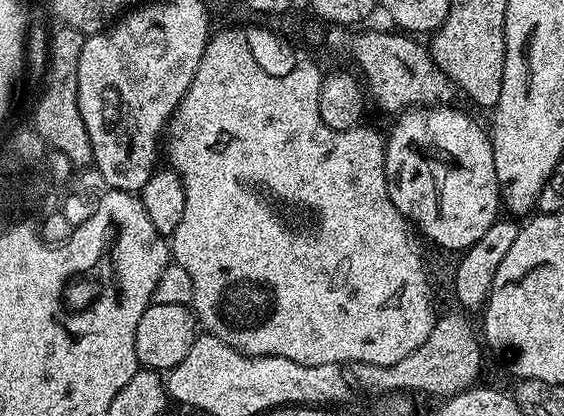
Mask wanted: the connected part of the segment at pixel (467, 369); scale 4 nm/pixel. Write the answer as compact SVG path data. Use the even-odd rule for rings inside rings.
M440 314L436 319L436 323L430 328L430 336L418 347L414 352L410 352L410 356L398 360L398 364L390 364L383 366L382 364L366 364L365 362L354 362L347 367L346 373L349 383L353 387L356 386L364 394L372 394L371 396L379 396L381 394L392 394L395 392L413 392L412 390L421 390L424 394L433 394L436 400L452 398L455 394L461 394L464 390L471 390L477 385L480 374L480 346L482 350L482 342L472 331L472 326L463 318L465 315L460 314Z

